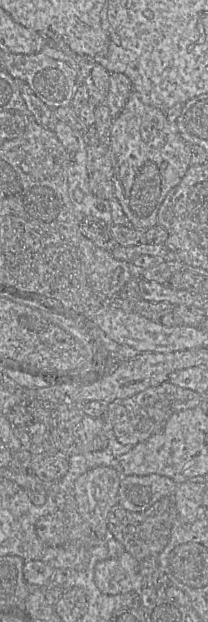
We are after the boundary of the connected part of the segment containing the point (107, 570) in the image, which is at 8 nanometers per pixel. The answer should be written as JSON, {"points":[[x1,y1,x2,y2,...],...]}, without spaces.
{"points":[[124,551,118,558,109,557,95,565,94,581,106,595,125,595,139,592,147,580,139,573,139,562]]}

